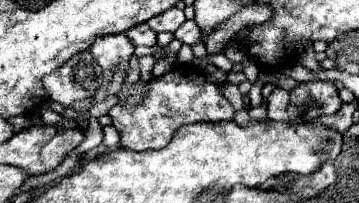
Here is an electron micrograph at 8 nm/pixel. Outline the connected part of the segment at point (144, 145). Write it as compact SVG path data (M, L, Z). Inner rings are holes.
M177 65L173 67L173 71L151 81L149 93L143 99L143 103L139 103L133 109L115 105L109 111L109 115L113 117L113 125L121 133L123 147L129 147L133 151L149 151L149 149L165 147L181 125L199 123L199 121L231 121L235 109L221 95L221 87L209 83L205 75L201 75L201 71L189 65L183 67Z

